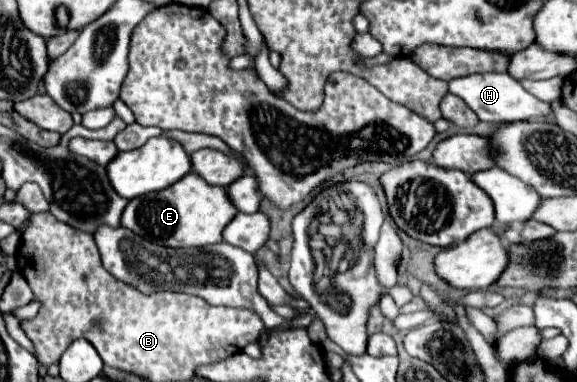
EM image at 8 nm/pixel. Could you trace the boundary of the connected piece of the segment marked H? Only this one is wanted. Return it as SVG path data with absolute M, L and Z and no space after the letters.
M470 74L464 78L456 78L450 82L450 92L462 98L480 120L484 122L514 122L514 120L532 120L538 116L546 116L550 112L550 104L538 100L530 92L526 92L520 82L512 80L504 74Z

